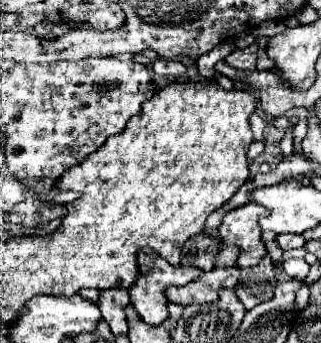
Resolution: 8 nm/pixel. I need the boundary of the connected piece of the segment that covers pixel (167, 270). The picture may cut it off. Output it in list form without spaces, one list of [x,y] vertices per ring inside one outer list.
[[[139,250],[137,252],[137,266],[139,266],[139,280],[129,288],[129,296],[131,296],[135,310],[139,312],[139,316],[147,324],[159,324],[169,318],[167,308],[165,308],[167,298],[163,296],[163,290],[167,286],[185,286],[187,282],[193,282],[201,274],[201,270],[191,268],[191,266],[171,266],[167,260],[163,260],[153,250]]]

